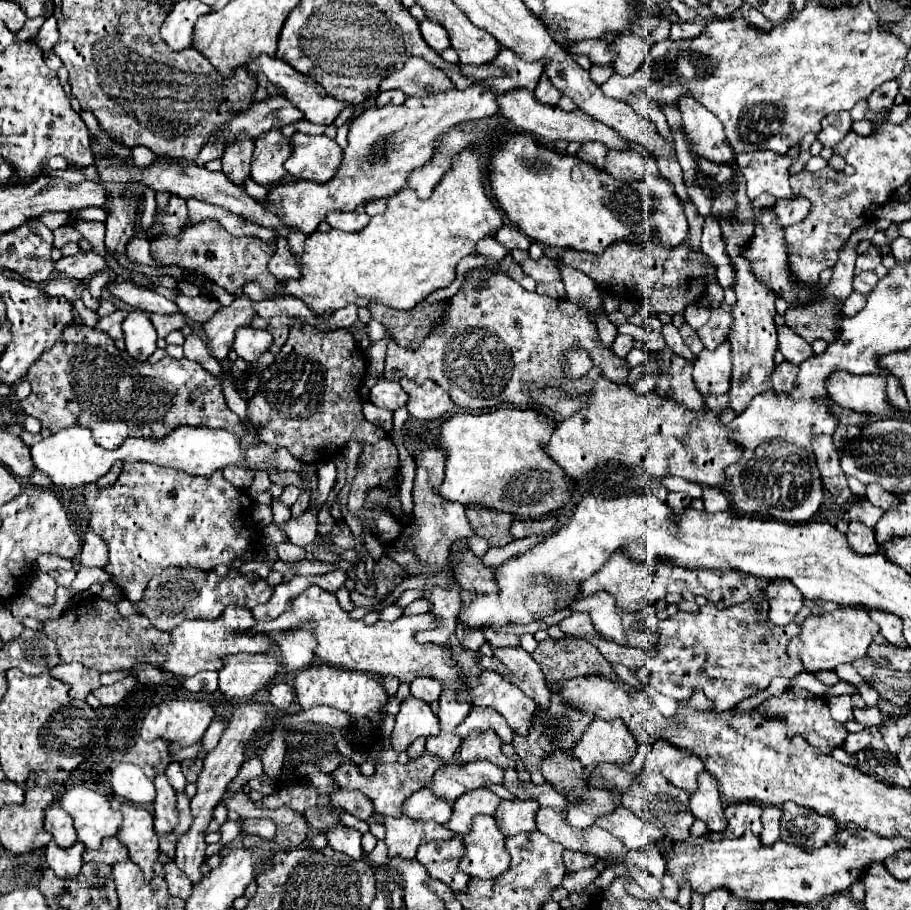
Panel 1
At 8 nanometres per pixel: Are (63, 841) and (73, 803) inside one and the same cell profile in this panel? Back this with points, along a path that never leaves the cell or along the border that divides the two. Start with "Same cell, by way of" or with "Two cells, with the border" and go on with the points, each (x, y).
Two cells, with the border (59, 803), (60, 807), (63, 807), (64, 811), (67, 811), (73, 819), (77, 833), (77, 842)

